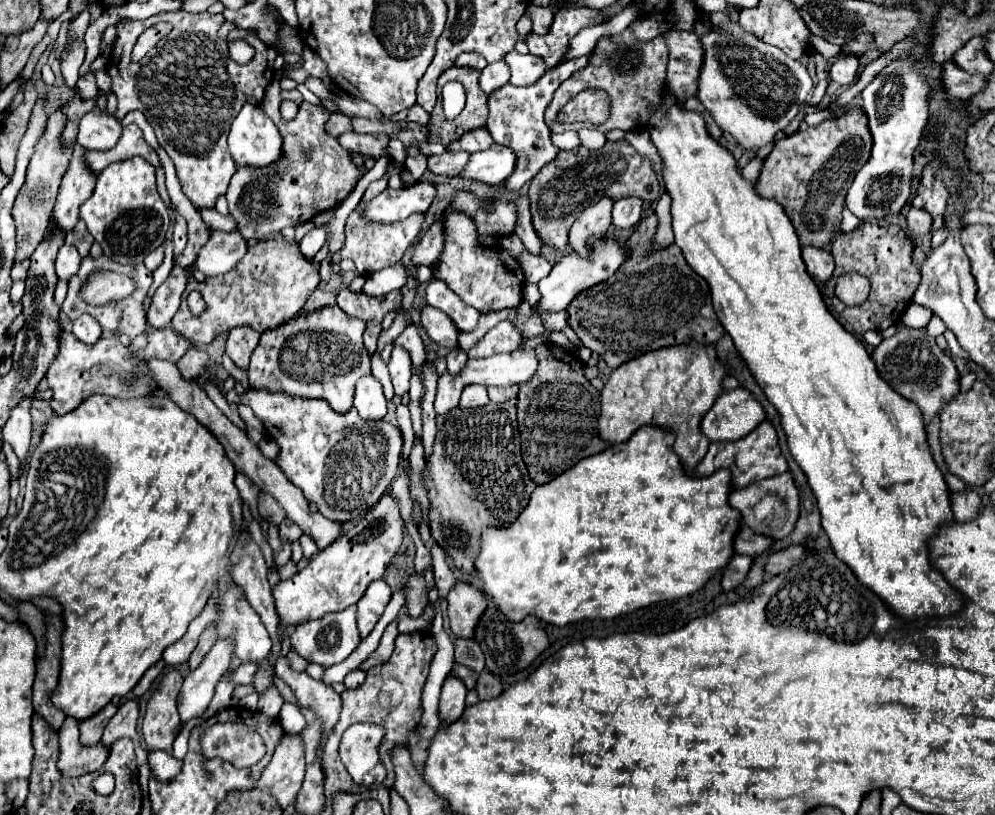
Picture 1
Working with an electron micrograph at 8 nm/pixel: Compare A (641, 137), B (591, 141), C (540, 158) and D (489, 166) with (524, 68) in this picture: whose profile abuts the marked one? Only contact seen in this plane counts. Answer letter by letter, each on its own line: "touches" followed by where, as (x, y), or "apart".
A: apart
B: apart
C: touches (531, 83)
D: apart

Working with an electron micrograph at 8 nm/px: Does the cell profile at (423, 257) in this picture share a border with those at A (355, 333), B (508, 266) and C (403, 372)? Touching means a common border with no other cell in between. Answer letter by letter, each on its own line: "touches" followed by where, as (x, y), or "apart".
A: apart
B: touches (444, 240)
C: apart

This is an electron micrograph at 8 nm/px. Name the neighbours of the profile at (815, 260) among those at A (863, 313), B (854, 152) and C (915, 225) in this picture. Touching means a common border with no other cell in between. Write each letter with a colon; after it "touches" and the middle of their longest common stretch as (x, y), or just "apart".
A: touches (833, 269)
B: touches (813, 246)
C: apart

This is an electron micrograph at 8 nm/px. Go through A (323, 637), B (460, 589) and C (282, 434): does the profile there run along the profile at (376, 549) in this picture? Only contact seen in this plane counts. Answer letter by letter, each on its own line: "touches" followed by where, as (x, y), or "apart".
A: touches (326, 613)
B: apart
C: touches (379, 499)

